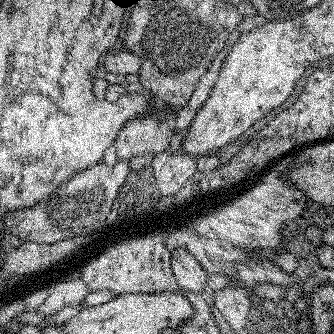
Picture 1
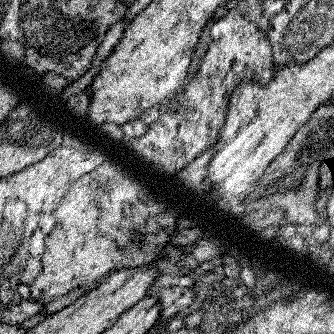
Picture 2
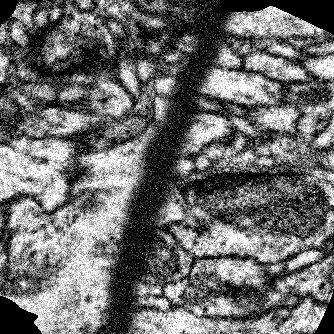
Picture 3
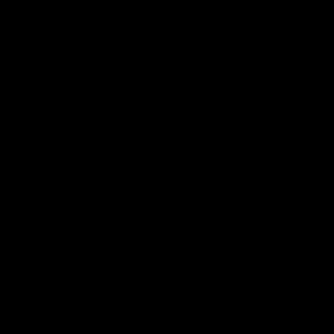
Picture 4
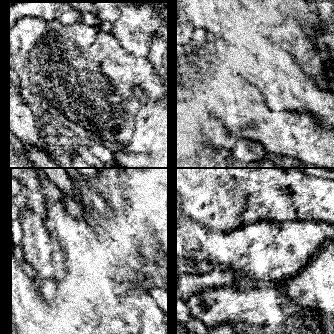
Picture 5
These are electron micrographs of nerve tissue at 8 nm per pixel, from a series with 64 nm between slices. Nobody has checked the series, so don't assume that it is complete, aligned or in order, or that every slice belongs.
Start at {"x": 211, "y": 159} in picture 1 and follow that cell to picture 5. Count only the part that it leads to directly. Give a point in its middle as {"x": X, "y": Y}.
{"x": 247, "y": 150}

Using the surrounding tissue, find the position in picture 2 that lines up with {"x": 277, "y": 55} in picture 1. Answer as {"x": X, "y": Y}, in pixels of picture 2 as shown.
{"x": 171, "y": 21}

